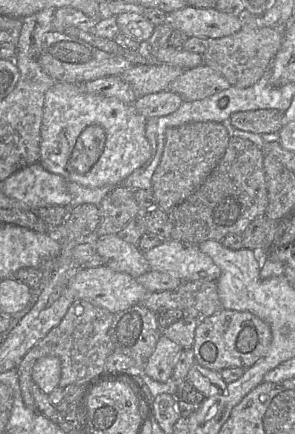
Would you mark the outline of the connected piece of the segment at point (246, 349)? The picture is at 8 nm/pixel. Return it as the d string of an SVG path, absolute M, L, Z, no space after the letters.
M220 309L199 322L192 345L195 362L219 372L227 368L247 369L263 358L269 351L272 332L269 325L248 311Z

